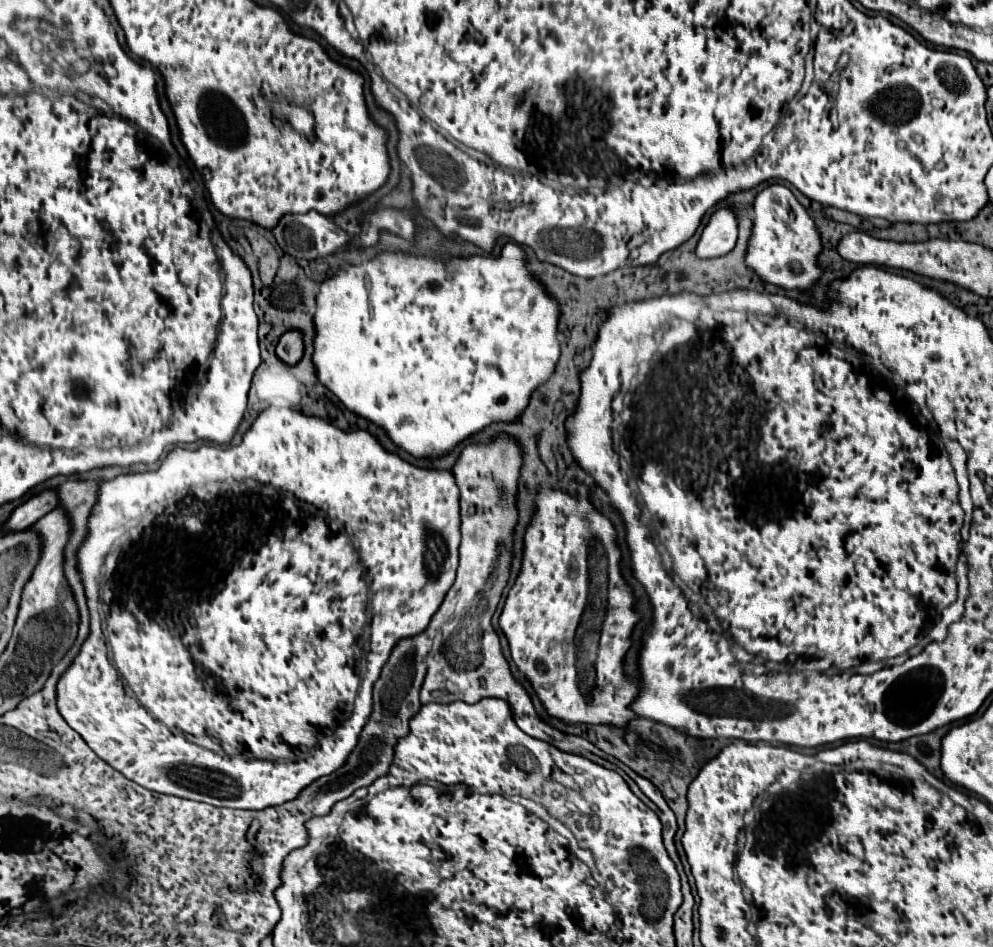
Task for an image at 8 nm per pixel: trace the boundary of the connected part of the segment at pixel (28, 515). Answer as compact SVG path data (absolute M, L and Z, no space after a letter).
M44 490L40 494L34 494L30 500L20 504L12 512L10 520L2 528L4 530L24 530L26 526L36 524L36 520L46 516L50 510L54 510L58 502L60 500L58 500L58 492L56 490Z

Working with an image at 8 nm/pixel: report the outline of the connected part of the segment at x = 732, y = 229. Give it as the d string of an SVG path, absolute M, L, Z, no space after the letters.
M720 208L706 224L696 246L698 258L718 258L728 254L738 238L738 214L734 208Z

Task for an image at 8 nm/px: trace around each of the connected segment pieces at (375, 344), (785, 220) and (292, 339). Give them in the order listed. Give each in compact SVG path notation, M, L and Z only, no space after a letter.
M508 242L502 250L500 258L494 256L472 256L468 260L432 260L432 258L418 258L408 254L380 254L374 260L364 262L362 266L348 266L346 270L338 270L330 280L322 282L318 292L318 308L314 314L316 324L316 338L314 338L314 366L318 370L320 382L334 392L340 402L370 422L382 426L392 442L416 458L422 456L438 456L448 452L458 442L468 438L470 434L482 430L486 424L494 420L514 420L524 412L524 406L534 388L544 384L552 372L554 364L560 356L560 346L556 340L558 332L558 304L552 300L540 282L530 274L524 264L524 252L518 244Z
M772 184L756 196L754 228L746 254L746 264L762 280L782 286L786 290L810 290L822 274L822 270L816 266L816 256L820 248L820 236L816 232L814 220L786 186Z
M290 330L290 332L286 332L286 334L280 338L278 346L276 346L276 354L278 354L278 358L280 358L282 362L286 362L286 364L290 364L290 366L298 364L298 362L302 360L302 356L304 356L302 332L300 332L300 330Z

